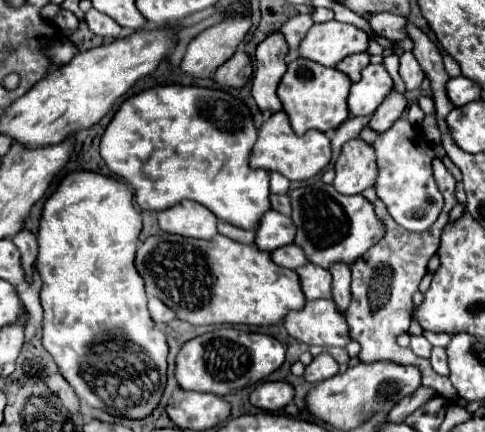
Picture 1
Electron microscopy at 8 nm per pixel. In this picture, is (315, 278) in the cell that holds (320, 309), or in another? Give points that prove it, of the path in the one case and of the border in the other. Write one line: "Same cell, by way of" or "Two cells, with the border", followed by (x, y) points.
Two cells, with the border (308, 300), (329, 300), (330, 298), (332, 298)

